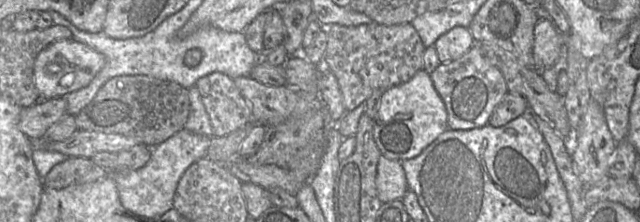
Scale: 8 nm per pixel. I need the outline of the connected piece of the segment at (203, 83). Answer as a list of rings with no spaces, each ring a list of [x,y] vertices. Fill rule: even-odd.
[[[214,72],[203,78],[200,78],[195,85],[200,92],[202,102],[209,115],[213,137],[223,137],[245,125],[255,124],[252,121],[252,113],[247,101],[241,95],[234,80],[229,76]]]

